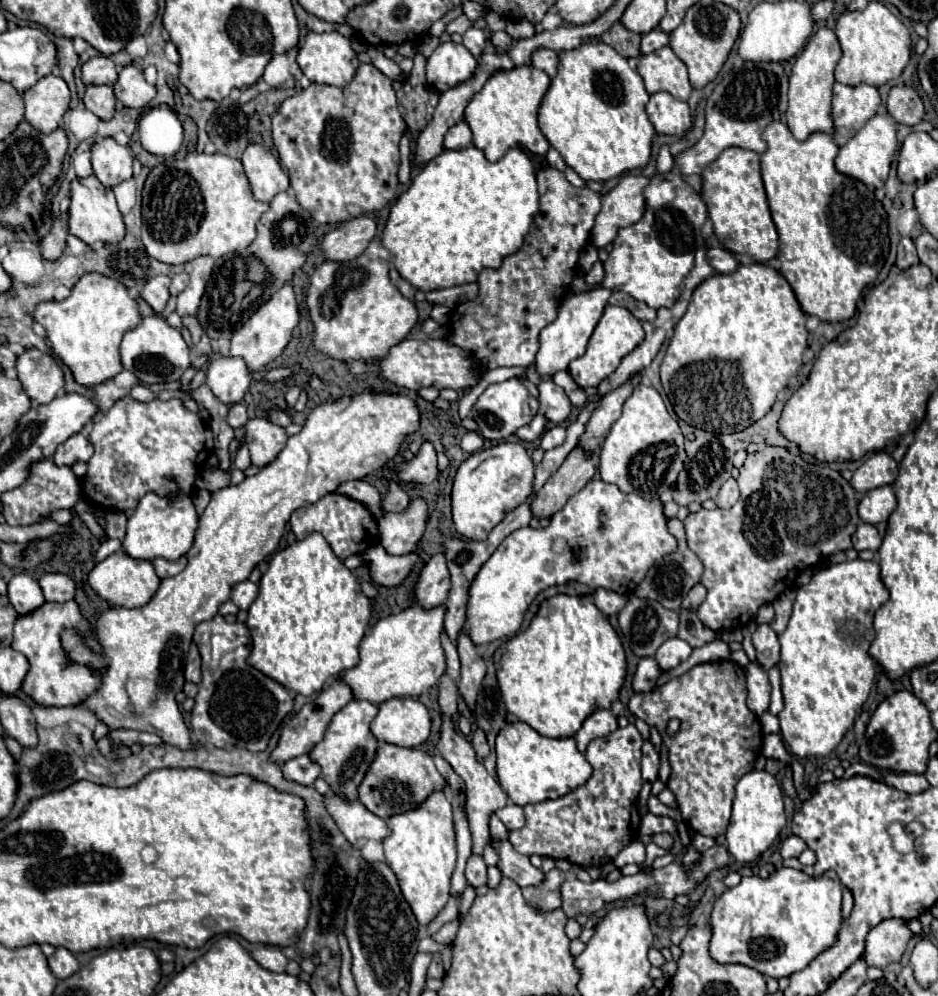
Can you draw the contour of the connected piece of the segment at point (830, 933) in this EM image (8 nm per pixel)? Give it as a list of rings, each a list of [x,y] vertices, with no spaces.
[[[778,869],[768,879],[742,877],[736,887],[726,889],[716,901],[710,913],[712,939],[710,957],[718,963],[740,963],[756,969],[764,977],[790,977],[802,971],[816,955],[836,943],[838,929],[842,925],[842,885],[834,871],[820,877],[810,877],[796,869]]]

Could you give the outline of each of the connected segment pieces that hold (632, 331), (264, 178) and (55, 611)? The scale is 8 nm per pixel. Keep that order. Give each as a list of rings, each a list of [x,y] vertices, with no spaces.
[[[606,305],[590,341],[588,341],[588,349],[582,357],[570,361],[568,365],[568,373],[572,375],[572,379],[576,381],[578,387],[596,387],[600,381],[604,381],[610,373],[616,371],[616,367],[620,365],[622,357],[628,355],[630,351],[634,351],[638,347],[638,343],[644,339],[644,329],[642,323],[624,307],[614,307],[614,305]]]
[[[250,143],[242,155],[242,165],[256,201],[270,203],[274,195],[290,187],[288,175],[264,145]]]
[[[76,601],[44,603],[36,611],[28,613],[24,617],[18,617],[18,621],[14,623],[14,641],[10,647],[14,651],[22,653],[30,663],[30,669],[22,683],[22,691],[26,695],[30,695],[36,703],[46,705],[46,707],[76,705],[76,703],[80,703],[80,699],[84,699],[84,695],[92,695],[92,691],[96,691],[96,671],[92,671],[90,667],[68,665],[68,661],[66,661],[66,655],[60,645],[60,633],[68,627],[76,627],[84,635],[86,643],[94,651],[100,651],[100,647],[96,647],[96,641],[92,639],[92,635],[88,635],[90,623],[80,615]]]

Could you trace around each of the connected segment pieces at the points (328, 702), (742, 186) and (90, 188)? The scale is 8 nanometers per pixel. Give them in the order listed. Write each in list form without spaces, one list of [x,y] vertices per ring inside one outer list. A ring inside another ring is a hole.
[[[334,681],[332,687],[326,687],[312,703],[306,703],[296,715],[288,717],[282,725],[282,731],[280,731],[280,739],[278,739],[278,745],[276,749],[270,753],[270,761],[272,763],[286,763],[294,757],[300,757],[300,755],[306,755],[312,751],[312,747],[316,743],[322,741],[324,733],[326,733],[326,727],[330,723],[330,719],[344,707],[352,701],[352,691],[348,691],[348,687],[344,687],[344,683],[340,681]]]
[[[740,147],[724,149],[702,173],[702,195],[706,197],[708,217],[720,245],[732,253],[748,253],[756,263],[776,257],[778,233],[770,217],[764,183],[760,177],[760,155]]]
[[[94,175],[84,177],[84,179],[74,179],[70,183],[68,215],[70,215],[68,231],[88,245],[94,245],[96,241],[118,243],[124,237],[124,221],[122,221],[122,213],[118,211],[114,193],[112,189],[106,189]]]

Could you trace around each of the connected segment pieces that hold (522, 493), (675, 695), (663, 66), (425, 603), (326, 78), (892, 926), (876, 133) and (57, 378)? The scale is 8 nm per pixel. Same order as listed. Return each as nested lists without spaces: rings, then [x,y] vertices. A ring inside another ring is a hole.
[[[500,443],[470,455],[456,471],[452,487],[452,515],[456,531],[468,539],[484,541],[488,533],[532,495],[534,463],[520,443]]]
[[[730,659],[714,661],[714,663],[700,663],[692,667],[688,673],[684,673],[682,677],[668,681],[656,691],[632,695],[628,707],[638,719],[646,721],[648,725],[654,725],[660,731],[662,741],[668,745],[672,773],[670,773],[666,787],[676,795],[678,809],[680,809],[684,823],[694,833],[700,833],[706,837],[722,835],[730,821],[734,785],[738,783],[742,775],[754,769],[754,763],[762,749],[760,719],[746,707],[744,669]],[[670,719],[680,719],[680,729],[676,735],[668,735]]]
[[[664,45],[652,55],[640,57],[638,73],[644,79],[648,93],[668,91],[680,101],[688,101],[692,93],[686,65],[674,55],[670,45]]]
[[[436,553],[420,569],[418,581],[414,585],[414,603],[426,611],[434,609],[442,605],[444,599],[448,597],[448,587],[450,587],[450,579],[448,579],[444,555]]]
[[[308,31],[304,45],[298,51],[296,63],[300,65],[302,73],[312,81],[312,83],[324,83],[324,85],[332,85],[332,87],[344,87],[352,81],[356,67],[360,65],[350,39],[340,35],[338,31],[330,31],[330,33],[314,33]]]
[[[886,919],[868,933],[862,959],[866,961],[868,967],[878,969],[890,963],[898,963],[910,939],[912,933],[902,919]]]
[[[874,115],[846,145],[840,147],[840,153],[836,157],[836,169],[848,177],[860,179],[866,185],[884,187],[896,149],[898,149],[898,139],[896,139],[894,119],[888,115]]]
[[[26,349],[16,363],[18,379],[36,403],[50,403],[64,389],[64,375],[56,359],[38,349]]]

